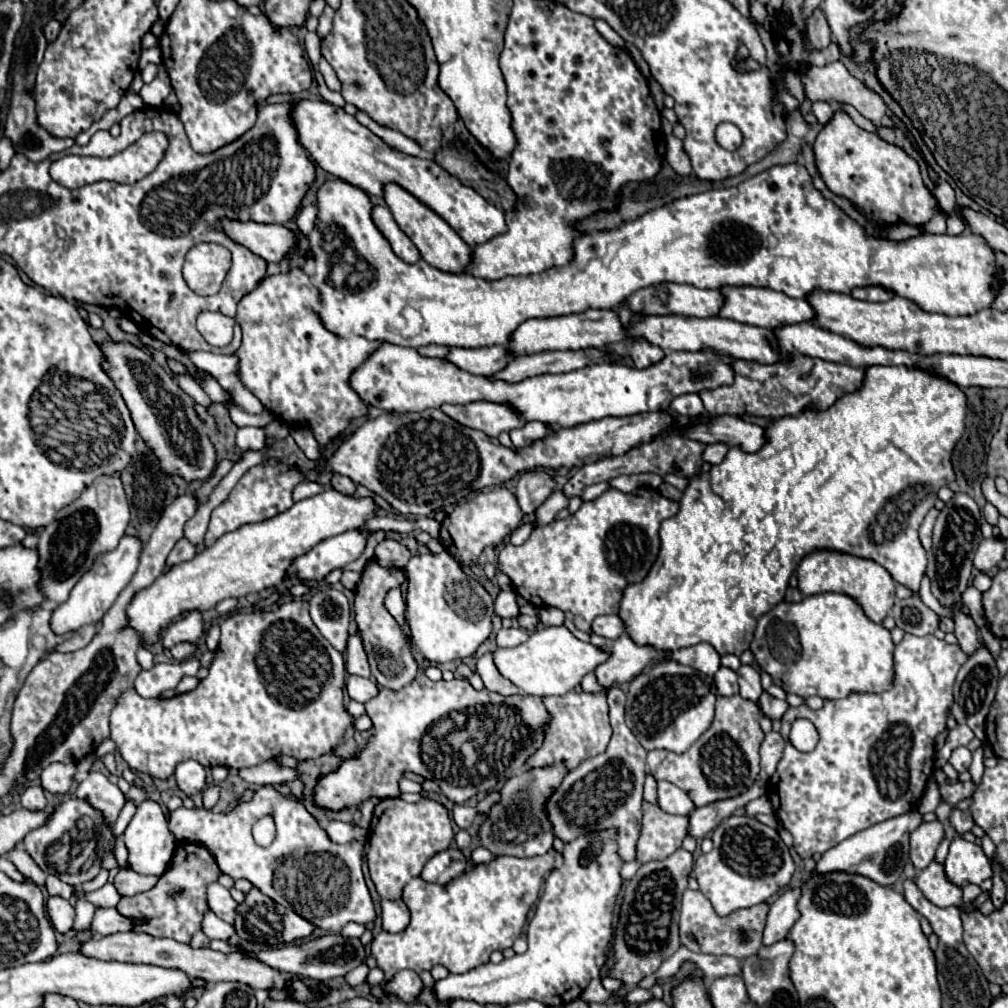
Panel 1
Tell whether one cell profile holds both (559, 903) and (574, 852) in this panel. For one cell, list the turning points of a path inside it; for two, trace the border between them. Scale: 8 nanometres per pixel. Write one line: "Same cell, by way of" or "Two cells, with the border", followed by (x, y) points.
Same cell, by way of (562, 907)

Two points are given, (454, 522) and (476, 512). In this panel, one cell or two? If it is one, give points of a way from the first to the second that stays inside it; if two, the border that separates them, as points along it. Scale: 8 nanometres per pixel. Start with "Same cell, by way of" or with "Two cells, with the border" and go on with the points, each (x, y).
Same cell, by way of (469, 525)

